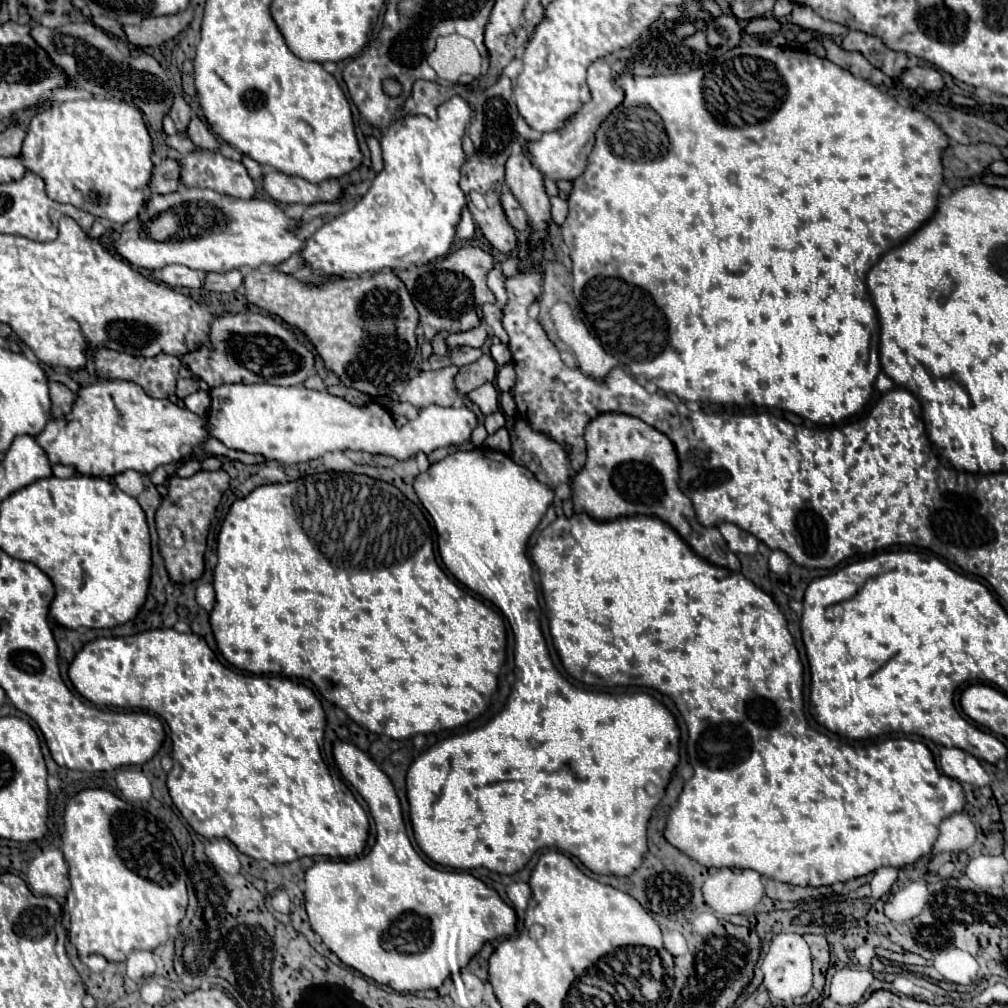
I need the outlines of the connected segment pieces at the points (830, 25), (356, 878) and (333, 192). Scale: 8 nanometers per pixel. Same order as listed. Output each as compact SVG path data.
M794 4L794 10L790 14L790 22L804 28L804 30L822 34L822 36L844 36L848 32L846 26L818 16L810 6L804 6L804 4Z
M334 742L334 758L342 776L360 792L376 822L376 842L368 854L350 860L318 860L304 876L304 904L312 930L350 968L386 984L396 992L440 988L450 974L460 972L484 942L510 936L516 930L516 914L496 890L468 872L438 870L428 866L412 848L400 810L400 800L390 778L358 746Z
M270 170L262 176L264 192L280 204L314 204L314 202L334 202L342 194L338 182L326 180L320 184L310 184L304 178L288 176Z

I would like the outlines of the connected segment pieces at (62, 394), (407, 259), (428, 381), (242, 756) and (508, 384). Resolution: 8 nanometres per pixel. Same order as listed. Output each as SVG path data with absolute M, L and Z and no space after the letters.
M50 382L50 384L48 384L48 388L50 388L52 408L54 408L54 412L56 412L54 416L62 416L62 414L70 412L72 402L74 402L72 392L70 392L64 384L60 384L60 382Z
M452 96L450 100L446 100L444 104L440 104L438 108L436 108L436 112L438 112L438 118L436 120L430 120L428 116L404 116L402 120L396 120L390 128L388 128L388 132L382 136L382 158L384 158L384 168L382 168L382 172L378 172L376 174L376 178L374 178L374 182L372 182L372 186L368 188L368 192L354 204L354 208L350 208L348 212L344 212L344 214L340 214L340 216L336 216L336 218L332 218L332 220L328 220L328 222L324 222L306 242L304 242L304 246L302 246L302 250L300 250L300 256L304 258L304 266L306 268L310 268L310 270L322 270L326 276L336 276L336 278L344 278L344 274L346 276L362 276L362 274L366 274L366 272L380 272L382 268L408 268L408 266L412 266L412 264L424 264L424 262L428 262L428 260L434 260L434 258L440 258L440 256L444 256L448 250L450 250L450 244L452 244L452 240L454 240L454 234L456 234L456 224L458 224L458 220L460 220L460 212L462 212L462 208L466 206L466 198L464 198L464 192L460 190L460 186L458 186L458 182L460 182L460 166L462 166L462 162L464 162L464 158L466 158L466 154L462 152L462 136L464 136L464 130L466 130L466 126L468 126L468 122L470 122L470 116L472 116L472 108L468 106L468 102L464 100L464 98L460 98L460 96Z
M450 364L442 370L426 370L414 376L400 396L394 396L398 402L410 402L416 408L428 408L430 404L436 406L452 406L458 398L458 390L454 386L454 376L458 366Z
M156 628L156 630L140 632L134 636L122 636L122 638L96 638L84 644L82 650L74 656L68 668L68 676L74 688L92 704L116 706L116 708L144 708L166 720L172 732L172 760L174 760L174 766L168 774L168 790L182 818L198 834L206 838L226 838L242 854L254 860L268 860L272 864L286 864L286 862L292 862L294 858L304 858L304 856L330 856L330 858L342 856L346 858L346 856L356 856L364 850L364 844L368 838L368 816L338 773L330 770L320 756L320 740L324 736L326 718L324 718L320 700L308 686L292 682L288 678L280 678L280 676L242 674L242 672L224 668L220 660L216 660L214 652L208 648L204 638L192 632L182 634L182 632L176 632L174 628Z
M509 362L501 366L497 372L496 384L500 392L510 392L512 386L516 384L516 372L514 372L513 363Z

